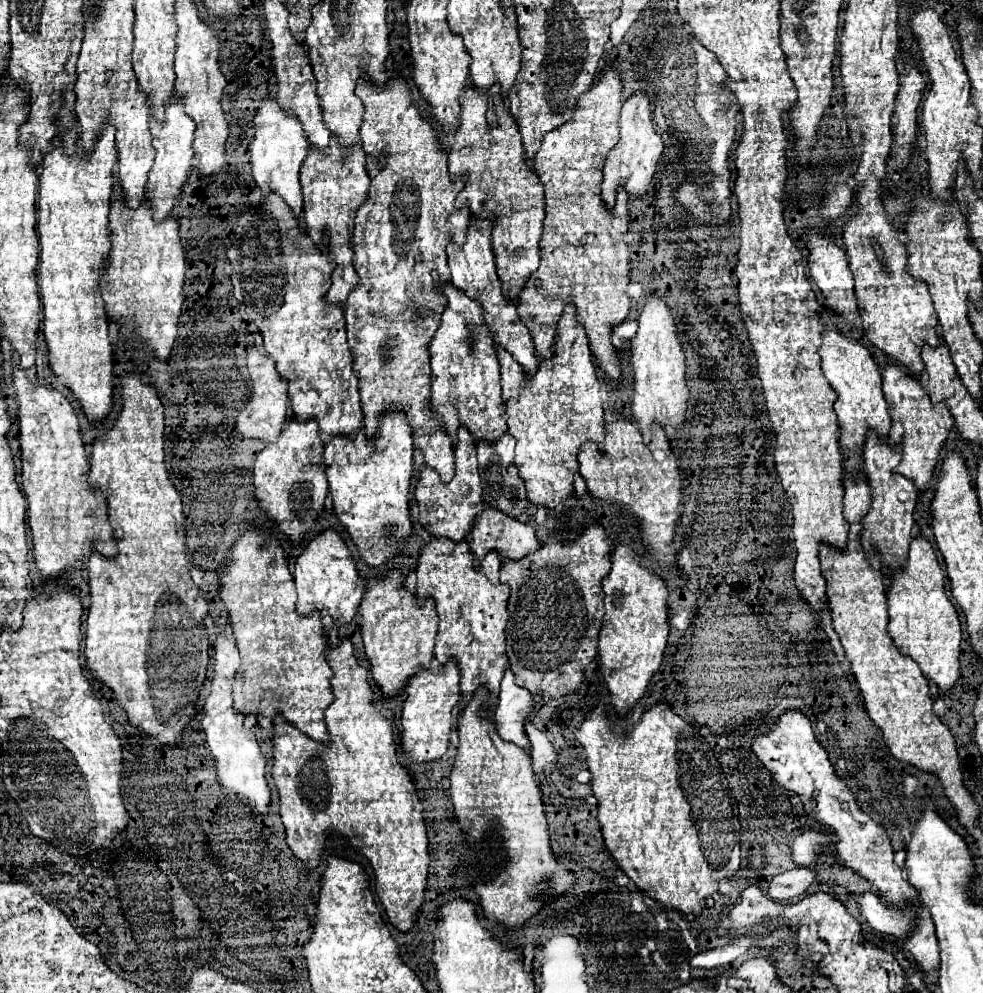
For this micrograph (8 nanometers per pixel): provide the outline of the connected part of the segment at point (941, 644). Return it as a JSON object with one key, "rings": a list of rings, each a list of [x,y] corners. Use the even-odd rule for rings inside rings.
{"rings":[[[916,536],[910,544],[910,556],[904,570],[892,576],[888,598],[890,624],[888,632],[892,642],[904,656],[910,656],[922,670],[922,674],[934,682],[940,692],[948,692],[958,680],[960,668],[960,642],[962,628],[944,588],[944,570],[924,536]]]}

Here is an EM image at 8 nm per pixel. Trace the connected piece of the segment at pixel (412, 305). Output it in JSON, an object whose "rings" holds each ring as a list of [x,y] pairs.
{"rings":[[[392,72],[386,86],[378,88],[370,84],[364,76],[358,82],[356,94],[364,104],[364,122],[360,128],[360,142],[366,154],[366,172],[370,176],[370,196],[360,206],[354,226],[354,266],[360,276],[356,290],[348,296],[348,306],[344,310],[348,346],[354,358],[354,372],[360,380],[360,396],[364,410],[364,434],[376,436],[380,420],[390,410],[400,410],[412,428],[414,450],[424,454],[426,466],[436,470],[442,482],[454,478],[454,450],[448,434],[442,432],[430,410],[430,338],[436,334],[442,312],[446,308],[446,296],[434,286],[432,270],[440,270],[440,282],[450,282],[450,268],[446,260],[448,238],[456,244],[464,244],[470,212],[456,210],[454,200],[462,190],[462,180],[452,182],[446,168],[446,152],[440,150],[436,130],[428,120],[424,120],[410,98],[406,82]]]}

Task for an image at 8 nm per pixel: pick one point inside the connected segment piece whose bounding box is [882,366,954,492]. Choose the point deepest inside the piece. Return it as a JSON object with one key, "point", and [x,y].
{"point":[920,429]}

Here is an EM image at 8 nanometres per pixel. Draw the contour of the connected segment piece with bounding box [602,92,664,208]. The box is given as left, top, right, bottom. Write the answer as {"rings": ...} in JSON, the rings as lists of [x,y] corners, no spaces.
{"rings":[[[634,94],[620,112],[620,142],[610,152],[606,166],[604,166],[604,180],[602,180],[602,200],[606,200],[606,208],[614,208],[618,190],[626,190],[630,196],[644,196],[650,188],[652,176],[656,172],[658,158],[662,154],[664,142],[658,136],[656,124],[652,122],[652,108],[646,94]]]}

